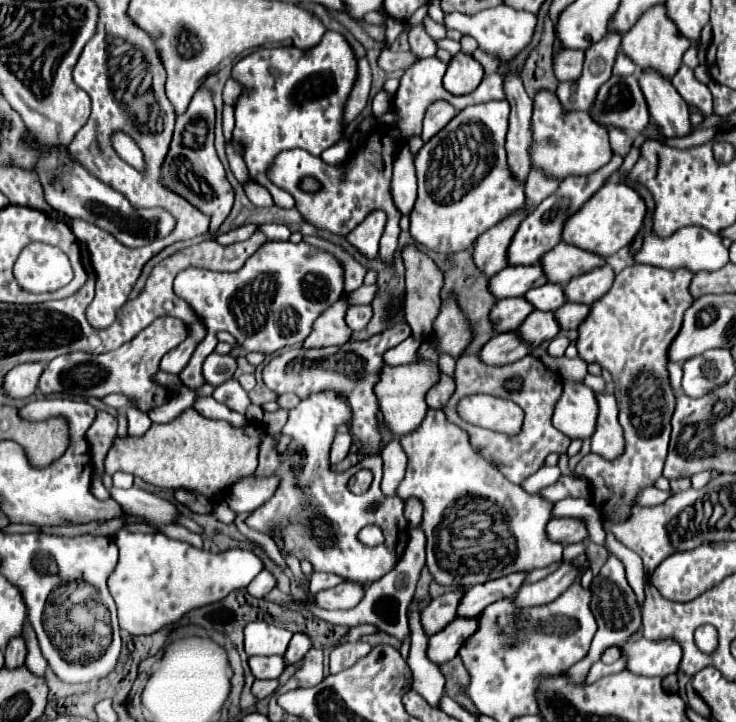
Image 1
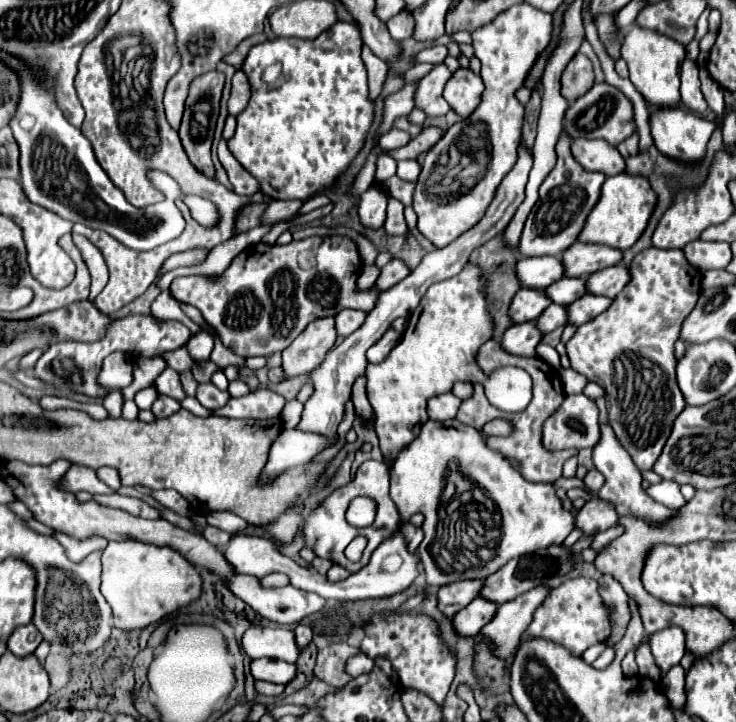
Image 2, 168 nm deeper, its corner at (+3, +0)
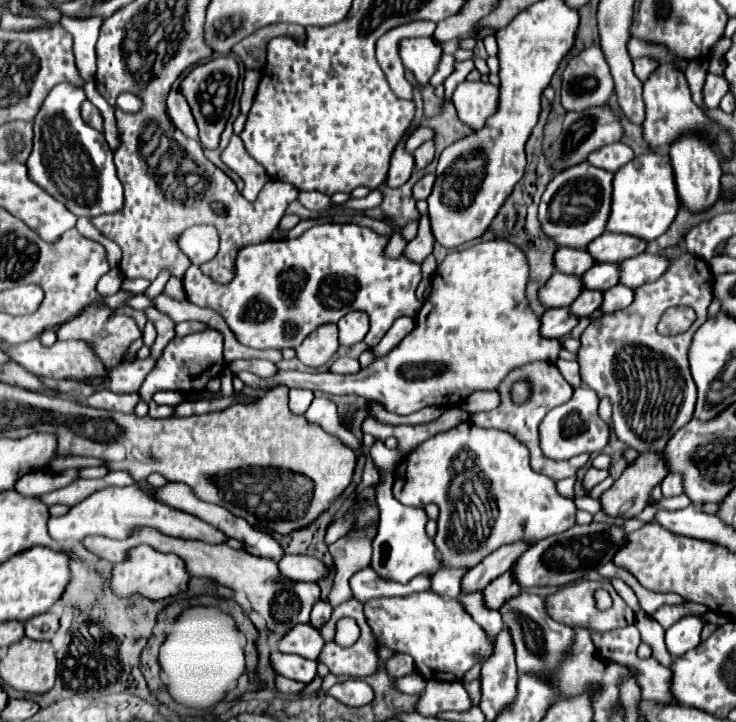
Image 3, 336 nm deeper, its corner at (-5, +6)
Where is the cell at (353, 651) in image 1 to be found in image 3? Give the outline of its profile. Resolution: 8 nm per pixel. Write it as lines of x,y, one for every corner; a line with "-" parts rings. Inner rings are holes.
396,653
388,663
386,663
386,669
392,677
406,677
406,675
412,675
416,673
416,667
414,667
414,661
412,657
404,655
404,653

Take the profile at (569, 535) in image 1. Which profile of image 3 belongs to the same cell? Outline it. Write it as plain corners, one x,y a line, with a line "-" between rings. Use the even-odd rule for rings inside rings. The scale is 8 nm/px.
640,453
620,475
620,479
600,497
602,511
612,517
636,517
650,501
650,493
668,475
660,453

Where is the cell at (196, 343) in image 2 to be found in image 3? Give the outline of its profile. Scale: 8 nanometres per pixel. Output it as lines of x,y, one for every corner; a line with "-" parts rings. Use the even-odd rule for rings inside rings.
214,329
190,333
184,337
174,337
170,345
164,349
162,357
158,359
156,367
148,373
144,385
140,387
140,397
144,401
150,401
156,391
180,391
180,393
190,393
190,391
202,391
208,383
210,377
218,377
224,367
224,355
222,355
222,343
224,337
222,333

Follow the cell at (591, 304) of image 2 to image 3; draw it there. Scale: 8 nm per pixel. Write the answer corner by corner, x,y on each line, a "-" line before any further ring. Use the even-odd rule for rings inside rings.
616,285
616,287
612,287
604,293
602,311
604,313
614,313
618,309
626,309
632,303
632,297
634,297
632,289
628,289
626,285

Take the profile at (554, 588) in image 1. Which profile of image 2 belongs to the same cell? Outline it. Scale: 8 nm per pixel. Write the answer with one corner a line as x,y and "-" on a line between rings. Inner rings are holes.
546,585
534,587
522,595
518,595
516,599
502,603
496,609
494,619
482,627
482,635
488,635
496,647
496,655
502,659
510,659
512,653
516,651
516,643
520,639
520,635
526,631
526,627
532,623
532,615
534,611
540,607
540,603
544,603
544,599
550,595
550,589

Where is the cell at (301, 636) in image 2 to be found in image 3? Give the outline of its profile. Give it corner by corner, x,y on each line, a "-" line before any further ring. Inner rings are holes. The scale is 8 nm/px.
316,601
316,605
312,607
312,625
316,627
316,629
320,629
328,619
330,619
330,615
332,615
332,605
330,605
330,601

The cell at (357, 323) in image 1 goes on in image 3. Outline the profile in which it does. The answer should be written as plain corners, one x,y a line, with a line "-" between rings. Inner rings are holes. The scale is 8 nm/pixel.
362,311
348,313
336,325
338,325
338,341
340,341
340,345
346,345
346,347
360,343
370,329
368,315
362,313

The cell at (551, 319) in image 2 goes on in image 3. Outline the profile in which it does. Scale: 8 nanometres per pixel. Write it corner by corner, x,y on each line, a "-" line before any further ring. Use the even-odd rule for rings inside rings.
584,289
584,291
580,293
580,297
570,305
572,313
576,313
578,317
588,317
588,315
592,315
592,313
600,307
602,295
604,295
604,293
600,293
600,291

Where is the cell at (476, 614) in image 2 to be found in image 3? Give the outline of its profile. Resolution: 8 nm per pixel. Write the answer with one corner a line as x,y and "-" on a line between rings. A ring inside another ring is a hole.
512,571
502,573
484,589
484,601
490,609
500,609
508,599
520,595
520,585
512,577

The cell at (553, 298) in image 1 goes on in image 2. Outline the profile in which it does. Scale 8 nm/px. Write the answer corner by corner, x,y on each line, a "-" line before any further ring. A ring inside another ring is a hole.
560,279
556,283
552,283
550,287
544,289
548,299
552,299
552,303
558,303
558,305
570,305
572,301
576,301
578,297
582,297
586,293
586,287
584,287
584,279

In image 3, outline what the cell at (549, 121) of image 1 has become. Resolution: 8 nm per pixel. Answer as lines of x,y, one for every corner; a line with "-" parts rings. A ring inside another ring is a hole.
612,143
612,145
606,145
600,151
592,153
588,157
588,163
594,167
600,167
600,169
606,169
610,173
616,173
622,165
626,165
632,159
634,159
634,151
628,145

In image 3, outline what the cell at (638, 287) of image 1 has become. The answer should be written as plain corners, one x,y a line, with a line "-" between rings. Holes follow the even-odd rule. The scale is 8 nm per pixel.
670,247
670,249
662,251
662,255
666,255
672,261
668,271
658,281
638,287
634,291
636,293
634,303
628,309
608,313
608,315
594,319
590,323
590,327
582,333
582,337
580,337
582,347
578,351
582,383
588,385
592,391
596,391
596,395
600,399
602,397
610,399
616,437
622,443
626,443
628,447
636,449
638,453
662,451
664,445
670,441
670,437
692,419
694,405
696,405
696,385
694,385
690,369
688,369
688,349
690,349
692,335
708,319
708,307
712,303
714,277
710,275
712,271
706,261
686,253
680,247
-
672,305
690,305
696,311
698,319
694,321
690,331
684,331
674,337
664,337
656,331
656,325
658,325
662,313

